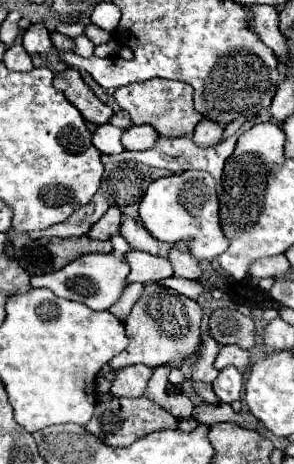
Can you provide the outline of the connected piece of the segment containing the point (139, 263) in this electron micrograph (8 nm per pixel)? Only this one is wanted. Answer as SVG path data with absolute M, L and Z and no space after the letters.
M128 251L124 261L130 265L130 275L126 283L156 283L166 277L172 277L172 265L164 257L154 257L144 251Z

